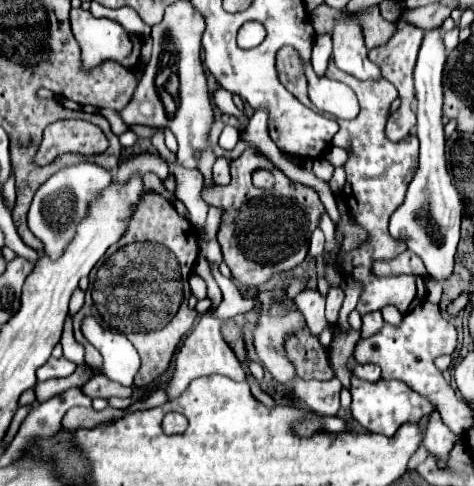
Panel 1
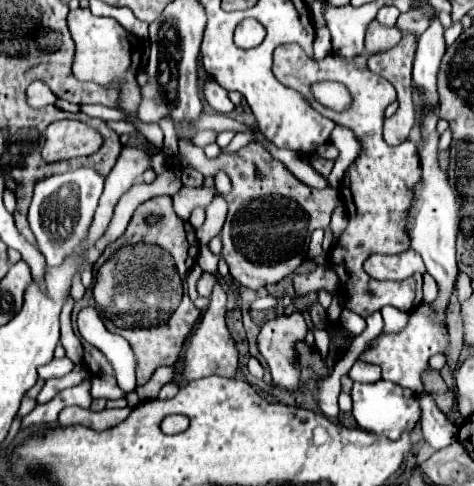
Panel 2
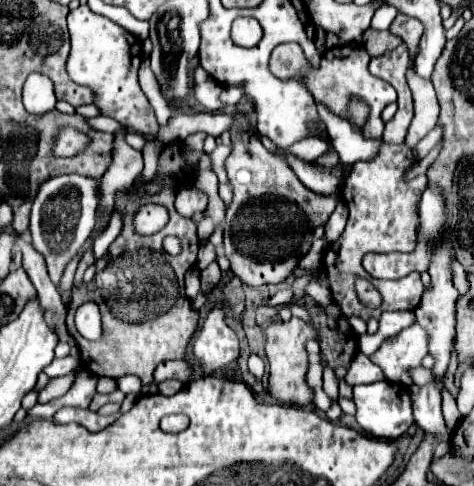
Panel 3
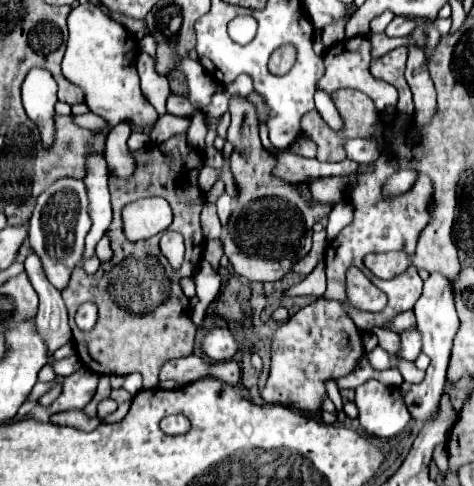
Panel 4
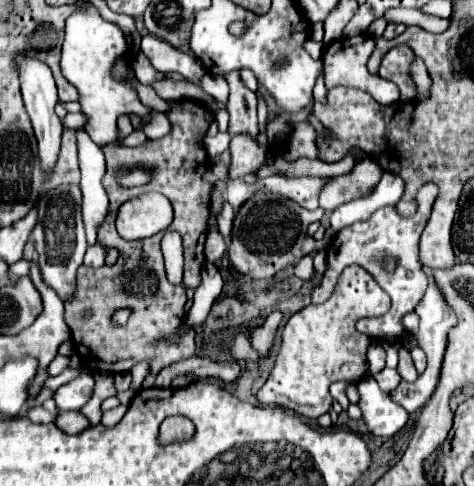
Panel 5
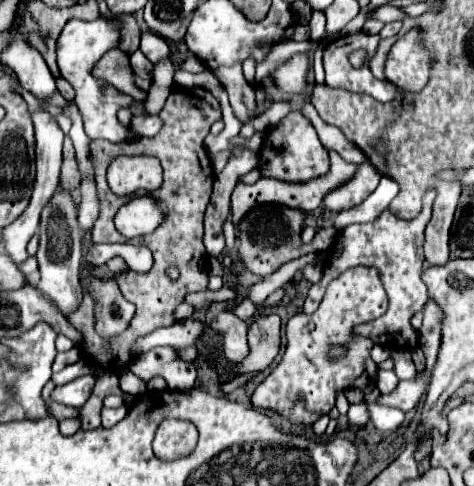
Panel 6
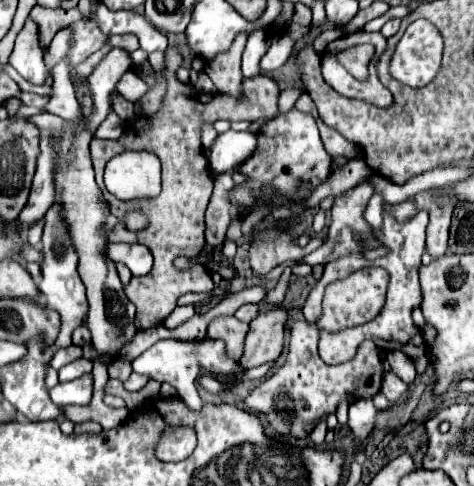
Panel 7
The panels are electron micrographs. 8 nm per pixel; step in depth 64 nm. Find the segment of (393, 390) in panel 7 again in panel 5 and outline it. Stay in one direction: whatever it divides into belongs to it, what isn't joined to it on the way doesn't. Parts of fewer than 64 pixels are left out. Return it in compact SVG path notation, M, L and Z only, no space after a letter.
M385 367L376 376L374 376L378 385L384 392L391 392L400 384L400 374L398 370Z

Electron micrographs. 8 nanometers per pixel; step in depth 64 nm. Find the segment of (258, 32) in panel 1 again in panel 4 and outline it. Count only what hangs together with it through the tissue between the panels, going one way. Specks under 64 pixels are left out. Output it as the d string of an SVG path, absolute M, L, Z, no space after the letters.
M238 16L228 24L228 34L238 44L248 44L252 38L256 38L256 20L252 16Z

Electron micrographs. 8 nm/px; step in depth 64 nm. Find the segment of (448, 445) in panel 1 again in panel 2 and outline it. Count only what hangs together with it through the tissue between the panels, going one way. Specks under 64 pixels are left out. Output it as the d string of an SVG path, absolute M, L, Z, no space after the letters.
M418 396L420 398L420 408L422 408L422 434L424 440L434 448L442 450L448 444L456 442L458 428L446 420L446 416L438 410L434 400L430 396Z

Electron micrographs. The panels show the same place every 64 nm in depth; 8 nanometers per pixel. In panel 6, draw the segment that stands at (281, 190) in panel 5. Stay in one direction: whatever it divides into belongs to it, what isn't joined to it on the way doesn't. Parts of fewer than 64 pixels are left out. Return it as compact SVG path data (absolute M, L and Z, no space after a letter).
M336 152L330 154L330 170L328 174L324 176L318 176L314 180L308 180L308 182L282 182L282 180L276 180L276 178L260 178L256 184L244 184L244 182L238 182L234 192L232 192L232 202L230 202L230 208L232 208L232 220L234 224L238 224L244 214L248 212L248 208L256 206L256 204L262 204L262 202L270 202L270 204L286 204L288 208L300 208L304 212L314 212L320 208L322 204L322 198L330 192L330 188L334 190L336 184L344 184L348 182L348 178L352 178L356 172L356 166L344 162Z

